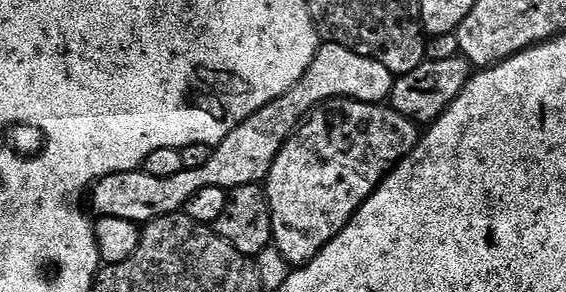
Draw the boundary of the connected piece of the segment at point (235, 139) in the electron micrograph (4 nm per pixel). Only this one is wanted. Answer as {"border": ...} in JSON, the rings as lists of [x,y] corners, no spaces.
{"border":[[[322,43],[311,66],[307,66],[303,78],[299,78],[295,87],[235,126],[235,130],[231,130],[231,134],[227,134],[227,138],[223,138],[223,142],[214,147],[211,158],[207,158],[205,165],[185,168],[179,174],[171,174],[171,178],[155,178],[155,174],[138,170],[107,174],[107,178],[98,180],[91,189],[96,215],[123,218],[132,224],[144,226],[155,218],[182,211],[190,198],[207,186],[232,190],[264,181],[279,150],[283,150],[285,143],[293,137],[293,133],[317,105],[326,104],[328,100],[358,100],[380,104],[392,97],[394,79],[393,72],[387,70],[383,62],[355,54],[355,50],[347,50],[347,46]]]}

